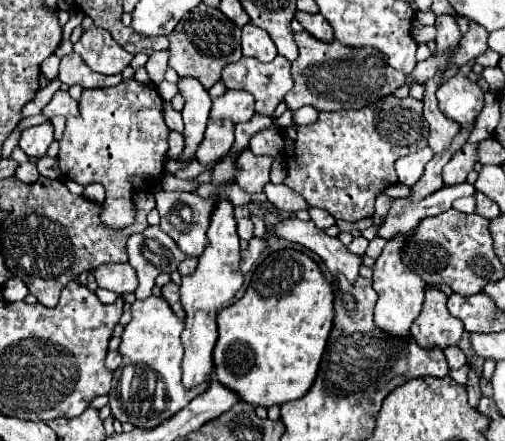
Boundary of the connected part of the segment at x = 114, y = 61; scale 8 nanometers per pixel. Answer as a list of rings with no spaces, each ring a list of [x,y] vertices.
[[[89,26],[83,36],[79,38],[77,44],[73,44],[73,52],[81,54],[81,58],[85,60],[85,64],[101,74],[121,74],[133,60],[133,54],[125,52],[119,44],[115,44],[115,40],[111,38],[111,34],[99,26]]]

